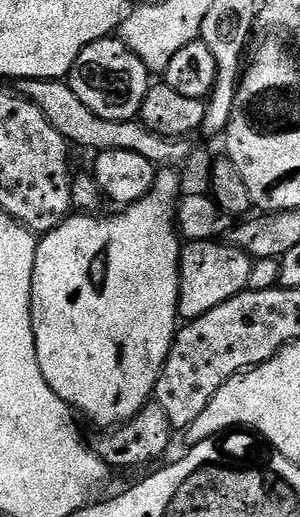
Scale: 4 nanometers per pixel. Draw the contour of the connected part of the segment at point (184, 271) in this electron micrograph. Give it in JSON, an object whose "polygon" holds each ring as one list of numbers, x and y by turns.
{"polygon":[[223,241,188,242,179,256,179,319,190,321,249,288,253,260]]}

